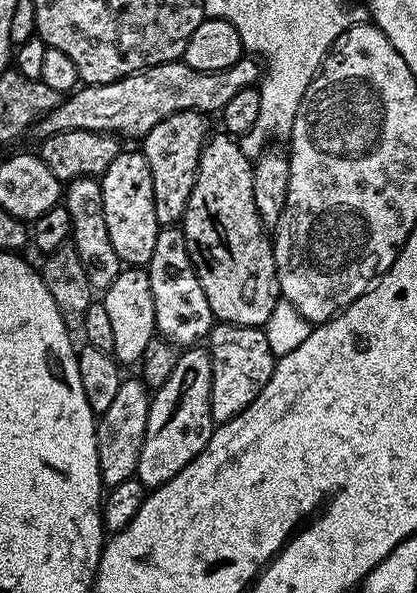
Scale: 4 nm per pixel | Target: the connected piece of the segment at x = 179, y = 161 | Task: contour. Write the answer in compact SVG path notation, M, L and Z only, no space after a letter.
M200 110L176 112L160 120L160 124L156 124L156 128L152 128L141 139L140 150L145 154L148 168L152 172L152 192L159 227L170 228L181 223L192 184L196 180L202 147L211 133L210 121Z

